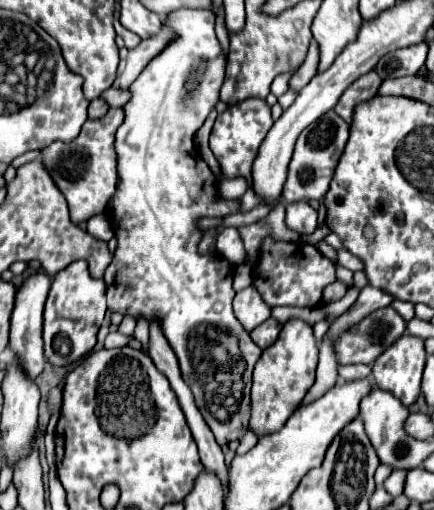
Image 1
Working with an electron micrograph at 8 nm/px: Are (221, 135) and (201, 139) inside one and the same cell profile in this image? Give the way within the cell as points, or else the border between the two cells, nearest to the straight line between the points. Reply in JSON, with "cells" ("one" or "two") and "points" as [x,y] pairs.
{"cells":"two","points":[[219,115],[216,118],[216,122],[214,122],[212,134],[210,134],[210,148],[214,156],[216,156],[216,160],[220,163],[222,173]]}

